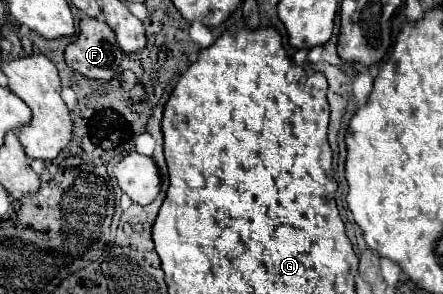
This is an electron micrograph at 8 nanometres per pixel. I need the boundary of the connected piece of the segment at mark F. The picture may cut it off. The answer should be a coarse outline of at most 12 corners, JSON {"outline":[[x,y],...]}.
{"outline":[[83,18],[65,62],[89,80],[119,74],[123,52],[107,22]]}

